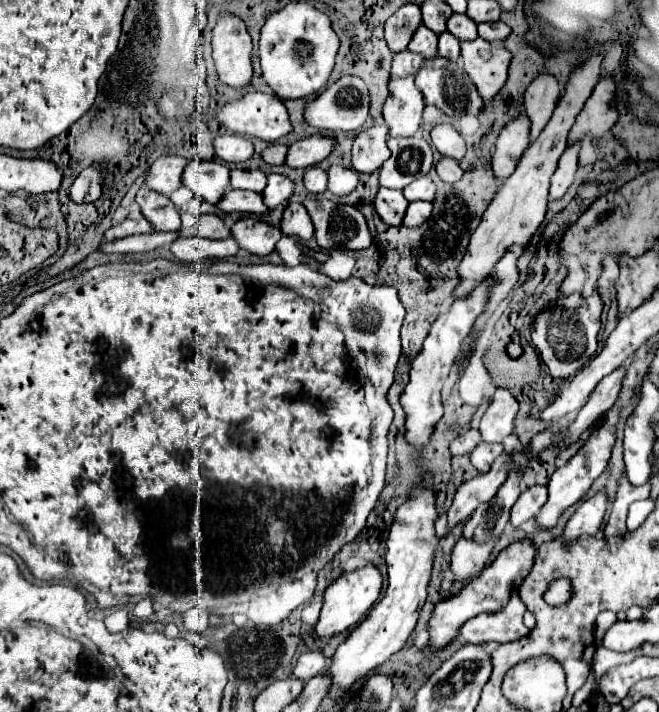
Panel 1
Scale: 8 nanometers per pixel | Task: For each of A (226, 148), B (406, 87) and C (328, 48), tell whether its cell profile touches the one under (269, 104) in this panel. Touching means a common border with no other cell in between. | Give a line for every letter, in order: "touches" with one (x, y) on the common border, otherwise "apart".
A: touches (241, 135)
B: apart
C: touches (278, 97)

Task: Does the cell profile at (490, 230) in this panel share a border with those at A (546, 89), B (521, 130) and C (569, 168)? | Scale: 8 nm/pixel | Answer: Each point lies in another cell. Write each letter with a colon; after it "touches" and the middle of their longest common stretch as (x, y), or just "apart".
A: touches (550, 115)
B: touches (516, 164)
C: touches (554, 171)

